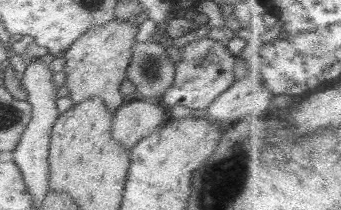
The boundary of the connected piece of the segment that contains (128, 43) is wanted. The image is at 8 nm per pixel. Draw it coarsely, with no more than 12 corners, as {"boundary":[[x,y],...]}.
{"boundary":[[114,19],[65,49],[73,105],[99,97],[110,111],[138,30]]}

